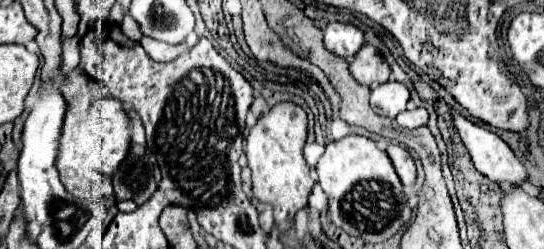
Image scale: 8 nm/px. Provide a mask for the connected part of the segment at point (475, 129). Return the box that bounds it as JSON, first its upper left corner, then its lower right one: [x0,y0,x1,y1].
[451,110,527,186]

